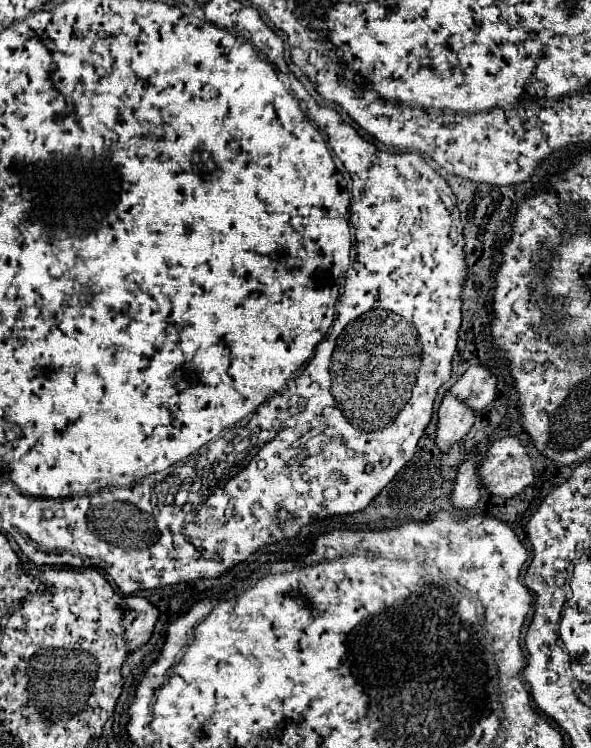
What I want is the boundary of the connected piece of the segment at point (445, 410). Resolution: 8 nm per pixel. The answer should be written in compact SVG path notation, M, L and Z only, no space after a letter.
M444 396L438 408L438 426L436 426L436 446L440 452L450 452L452 444L462 440L474 424L474 412L464 404L458 404L452 396Z

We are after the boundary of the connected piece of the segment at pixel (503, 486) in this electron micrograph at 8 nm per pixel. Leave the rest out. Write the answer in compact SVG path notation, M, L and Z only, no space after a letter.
M516 436L502 438L488 448L488 456L478 466L482 486L500 498L514 498L532 480L532 458Z

